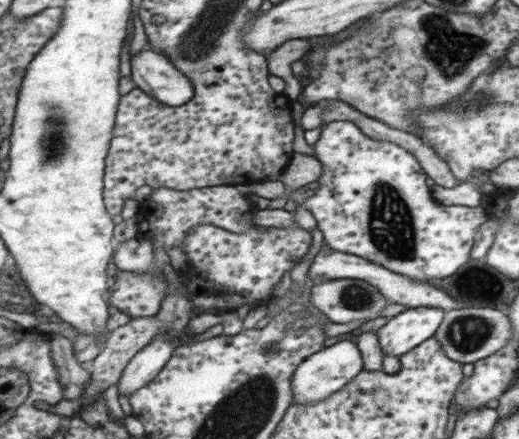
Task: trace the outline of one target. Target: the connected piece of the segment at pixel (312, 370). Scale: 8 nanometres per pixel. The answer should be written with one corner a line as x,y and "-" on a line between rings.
342,339
322,348
322,352
310,355
310,360
298,368
298,376
294,376
294,404
314,404
328,399
333,392
340,391
349,380
356,378
363,370
360,350
351,341

